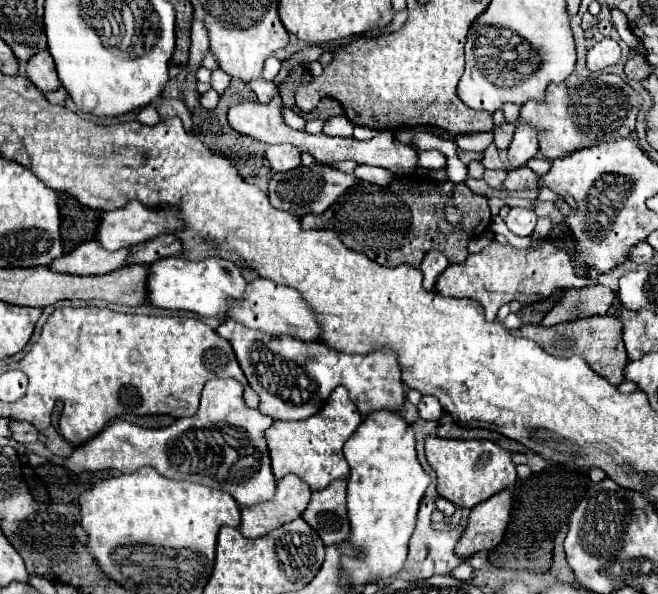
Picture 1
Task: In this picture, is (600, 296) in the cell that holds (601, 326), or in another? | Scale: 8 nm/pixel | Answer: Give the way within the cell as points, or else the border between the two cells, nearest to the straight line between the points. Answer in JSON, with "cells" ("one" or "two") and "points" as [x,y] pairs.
{"cells":"two","points":[[541,324],[545,327],[552,327],[558,325],[559,323],[576,321],[577,319],[584,319],[585,317],[603,316],[609,313]]}

